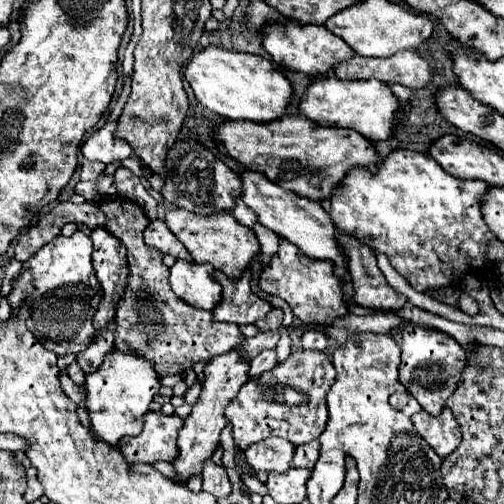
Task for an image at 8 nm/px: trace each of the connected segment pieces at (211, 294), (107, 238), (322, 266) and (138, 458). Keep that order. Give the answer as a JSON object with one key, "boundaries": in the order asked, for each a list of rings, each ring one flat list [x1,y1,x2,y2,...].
{"boundaries":[[[178,259,170,267,170,287,182,301,198,309,214,309,222,295,222,287,208,263,200,265]],[[96,229,90,235,94,243,92,263,96,279,102,283,102,303,98,305,98,315,94,315,94,337,104,333,114,321,114,309,118,299,126,289,126,247,108,231]],[[284,239,280,241,280,249,272,257,270,265,262,271,258,287,268,295,284,299,290,305,294,317,298,317,306,327,330,327,334,319,348,315,342,283,334,277,334,263,310,259]],[[148,411,144,429,138,437,124,437,118,447,130,465,154,464,156,461,174,461,178,457,178,431,184,419,164,415,162,411]]]}

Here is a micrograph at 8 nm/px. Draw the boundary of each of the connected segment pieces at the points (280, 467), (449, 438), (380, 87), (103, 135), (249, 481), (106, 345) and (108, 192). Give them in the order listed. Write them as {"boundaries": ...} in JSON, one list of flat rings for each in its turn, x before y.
{"boundaries":[[[268,437,244,451,246,461,260,471,276,471,284,473,292,467,292,455,296,447,288,439,280,437]],[[448,407,438,417,426,415,426,411,420,411,412,417,412,421,414,421,414,427,418,429,418,433,426,439,426,443,440,457,446,457,458,449,458,445,462,441,462,433,460,433,458,421,454,419,454,415]],[[336,75,314,77,306,87,298,109,312,121,320,123,322,127,344,127,358,131,370,141,388,139,400,121,398,111,402,111,400,101,394,97,390,87,378,79,356,79,356,81,342,81]],[[106,123,100,131,86,139,82,145,82,155,88,161,102,161,104,165,114,161,124,161,132,155,132,147,114,137,116,123]],[[245,474,243,475,242,479,250,493,259,494,261,496,267,495,268,490,265,484,258,481,258,479,256,479,255,477]],[[110,325,110,331,106,335,102,335,100,339,96,339,86,351,76,355,76,363,82,367,84,373,92,373,94,369,98,369,102,365,102,359,106,357,106,353,114,347,114,329,116,325]],[[104,173,98,177,98,191,100,197,116,197,116,183,114,177,106,177]]]}

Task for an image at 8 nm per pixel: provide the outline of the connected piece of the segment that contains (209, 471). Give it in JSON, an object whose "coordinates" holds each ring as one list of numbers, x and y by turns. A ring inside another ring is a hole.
{"coordinates":[[206,461,206,465,204,465,202,489,214,497,224,497,232,491,232,485,230,485,226,471,222,467,214,465,214,461]]}

